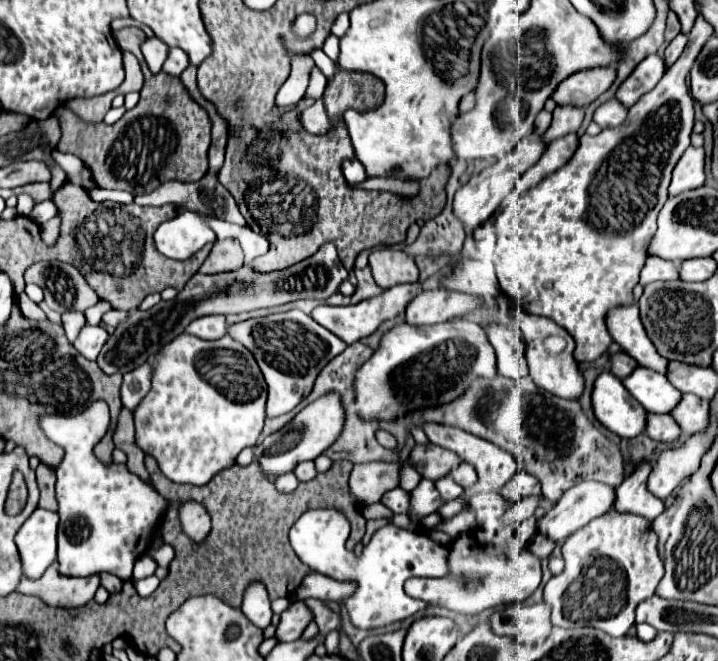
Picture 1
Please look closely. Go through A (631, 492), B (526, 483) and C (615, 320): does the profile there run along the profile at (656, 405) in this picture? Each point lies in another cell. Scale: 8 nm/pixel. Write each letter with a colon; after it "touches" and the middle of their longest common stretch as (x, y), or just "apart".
A: apart
B: apart
C: touches (651, 369)

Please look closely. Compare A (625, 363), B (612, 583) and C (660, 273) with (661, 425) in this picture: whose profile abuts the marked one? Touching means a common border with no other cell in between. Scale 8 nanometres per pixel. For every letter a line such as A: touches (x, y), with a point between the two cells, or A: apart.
A: apart
B: apart
C: apart

